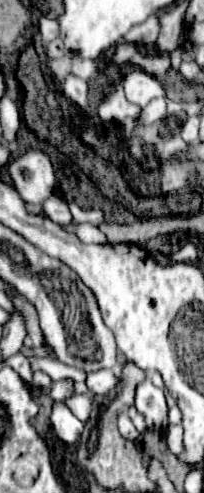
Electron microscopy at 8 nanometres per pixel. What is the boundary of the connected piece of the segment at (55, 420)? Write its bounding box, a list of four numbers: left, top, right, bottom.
[51,401,83,443]

